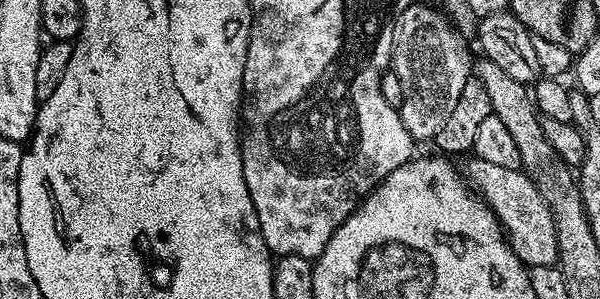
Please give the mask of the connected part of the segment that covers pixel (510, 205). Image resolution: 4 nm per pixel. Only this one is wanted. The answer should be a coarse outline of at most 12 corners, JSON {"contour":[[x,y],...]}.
{"contour":[[471,158],[470,187],[507,245],[536,268],[559,258],[555,215],[526,171]]}

